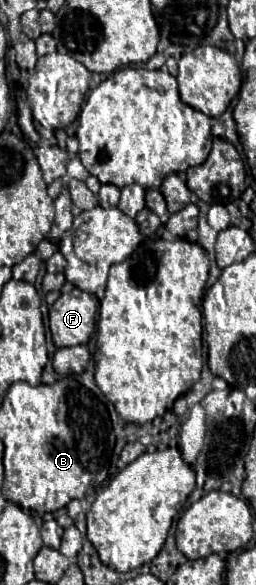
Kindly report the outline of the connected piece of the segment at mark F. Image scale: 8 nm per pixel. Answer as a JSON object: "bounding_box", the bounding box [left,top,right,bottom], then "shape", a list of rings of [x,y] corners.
{"bounding_box":[49,292,97,346],"shape":[[[69,292],[49,308],[49,328],[53,344],[63,346],[81,346],[95,332],[97,316],[97,298],[89,292]]]}

